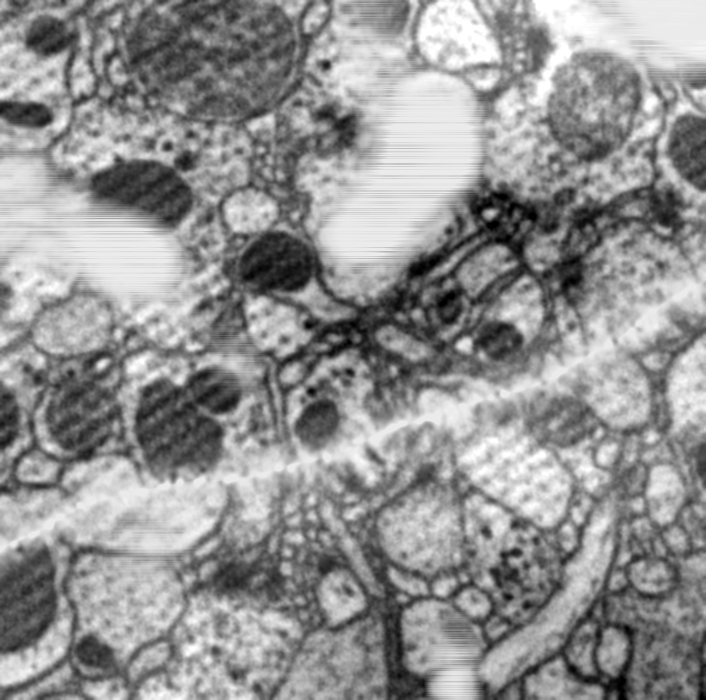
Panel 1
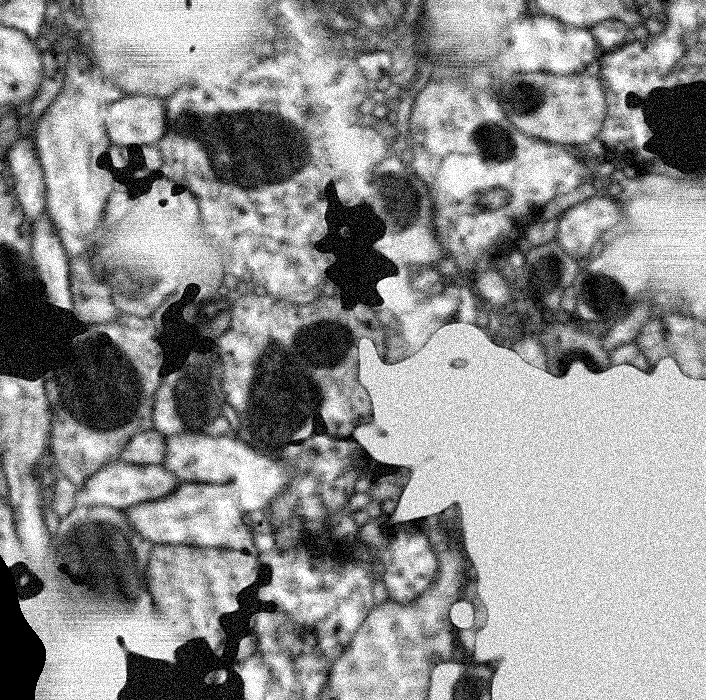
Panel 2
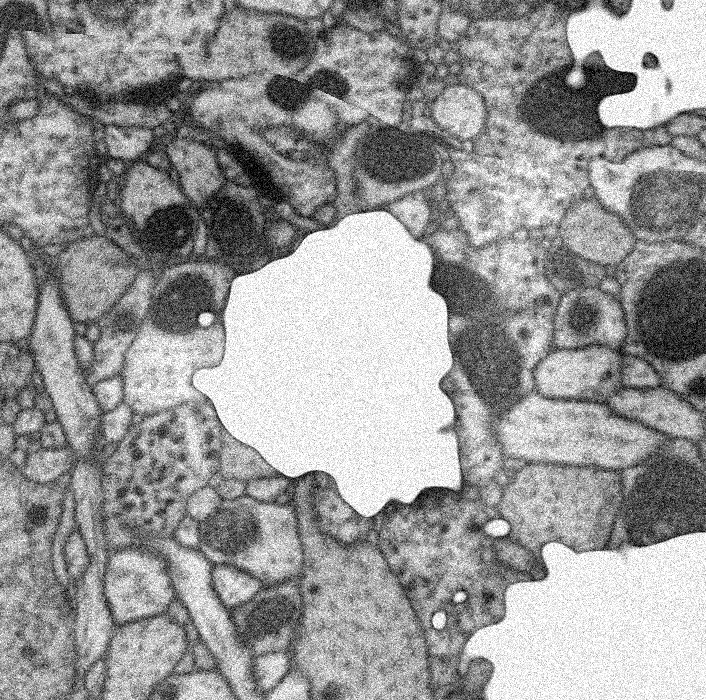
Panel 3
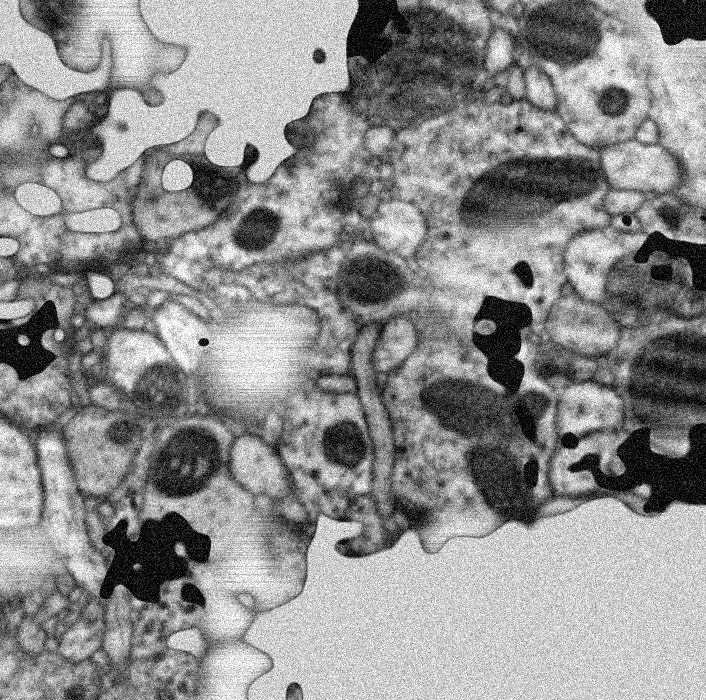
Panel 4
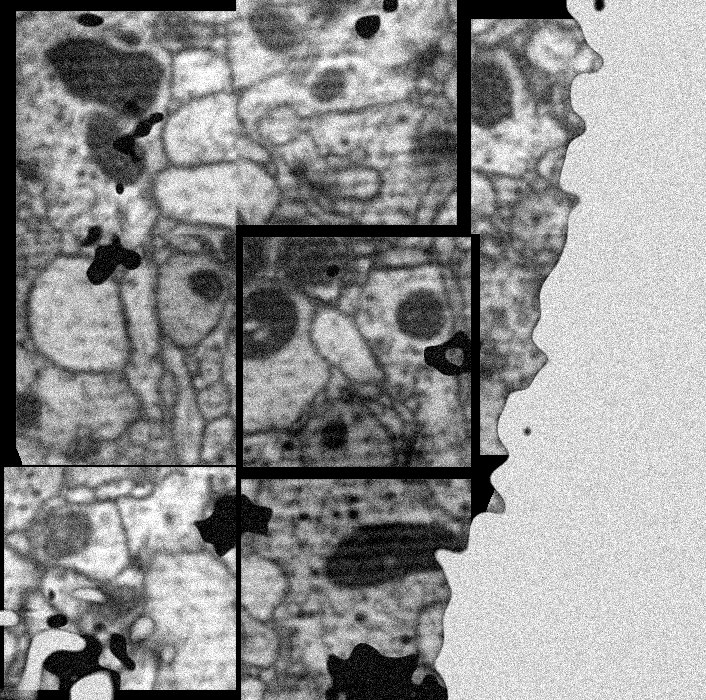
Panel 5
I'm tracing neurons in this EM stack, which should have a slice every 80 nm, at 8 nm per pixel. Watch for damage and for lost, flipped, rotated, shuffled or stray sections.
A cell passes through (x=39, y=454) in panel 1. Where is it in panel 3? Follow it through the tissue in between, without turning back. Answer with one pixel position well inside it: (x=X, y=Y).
(x=637, y=374)

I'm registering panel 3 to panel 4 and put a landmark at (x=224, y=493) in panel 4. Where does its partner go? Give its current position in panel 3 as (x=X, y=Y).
(x=217, y=341)

